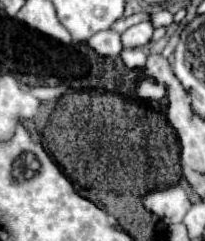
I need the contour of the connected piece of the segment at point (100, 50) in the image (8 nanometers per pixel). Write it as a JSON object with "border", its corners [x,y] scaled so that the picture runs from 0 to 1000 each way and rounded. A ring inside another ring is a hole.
{"border":[[[527,120],[527,129],[478,129],[439,154],[439,195],[478,228],[585,228],[595,178],[585,178],[585,137]]]}

